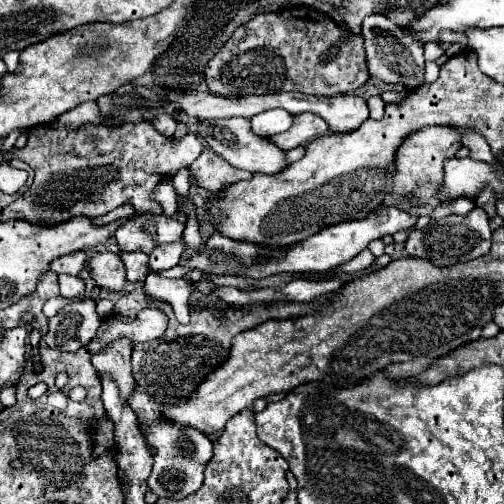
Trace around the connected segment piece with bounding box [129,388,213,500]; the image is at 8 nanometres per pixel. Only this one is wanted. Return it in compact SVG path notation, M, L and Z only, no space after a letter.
M143 388L135 390L135 396L131 396L129 406L137 414L139 432L143 434L143 438L153 450L153 470L151 470L151 476L147 478L149 488L157 496L175 498L175 500L187 498L189 494L197 492L203 482L203 470L213 456L211 440L195 428L187 428L177 422L165 420L163 412L159 410L159 404L155 404L155 400L151 400L151 396L143 392Z

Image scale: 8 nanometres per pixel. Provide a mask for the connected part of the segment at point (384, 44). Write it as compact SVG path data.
M371 14L363 20L361 36L365 38L367 66L373 78L379 78L389 84L403 84L405 88L419 88L425 78L425 60L423 44L411 40L405 32L399 32L399 26L393 24L385 14Z

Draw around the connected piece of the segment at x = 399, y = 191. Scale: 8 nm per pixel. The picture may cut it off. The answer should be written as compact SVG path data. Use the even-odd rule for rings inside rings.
M431 126L431 128L423 128L423 130L415 132L415 136L409 136L399 148L393 190L384 197L382 205L385 208L397 206L398 209L413 216L421 217L429 216L437 206L453 204L451 198L439 198L439 192L443 188L443 164L445 164L445 160L453 158L459 148L463 148L461 132L457 128L449 128L449 126ZM409 194L417 196L421 200L421 204L411 204L411 200L405 198Z

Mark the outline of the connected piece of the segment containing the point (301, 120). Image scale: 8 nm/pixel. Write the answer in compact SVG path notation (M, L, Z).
M303 112L303 114L295 116L295 122L287 132L275 134L271 138L283 150L291 150L291 148L295 148L299 144L307 144L307 142L311 142L311 140L315 140L319 136L329 134L329 132L331 130L329 130L329 124L325 120L321 120L317 114Z

